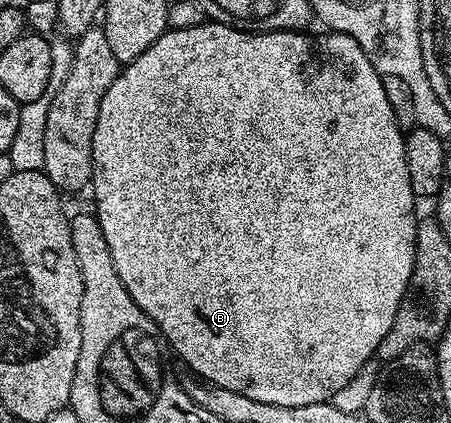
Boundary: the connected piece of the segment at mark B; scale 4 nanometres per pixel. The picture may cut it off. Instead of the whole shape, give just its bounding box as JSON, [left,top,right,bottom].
[91,22,418,406]

